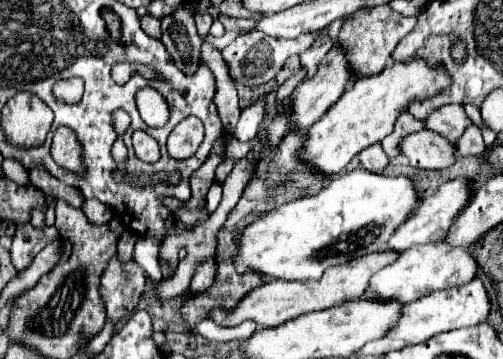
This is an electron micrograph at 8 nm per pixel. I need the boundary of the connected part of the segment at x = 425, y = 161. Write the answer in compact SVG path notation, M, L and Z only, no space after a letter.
M428 129L406 135L400 141L400 151L418 169L446 169L454 161L454 145Z

